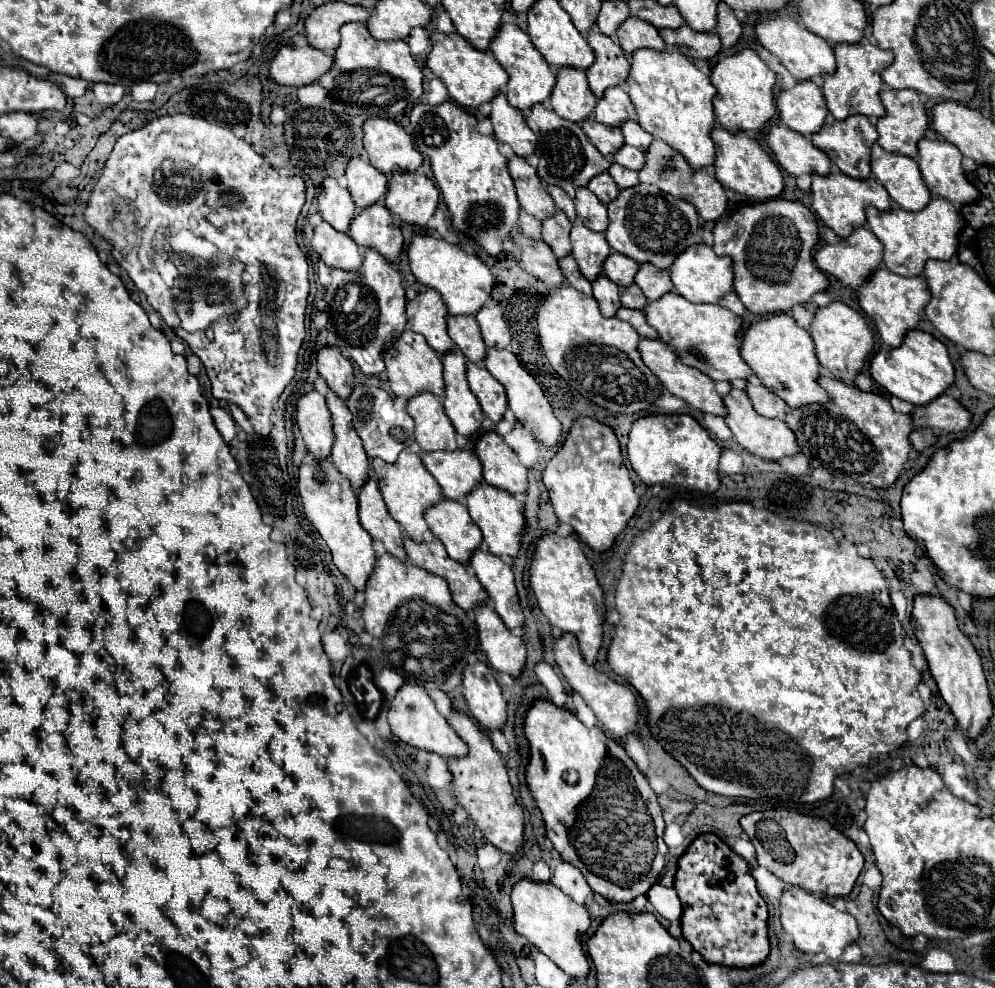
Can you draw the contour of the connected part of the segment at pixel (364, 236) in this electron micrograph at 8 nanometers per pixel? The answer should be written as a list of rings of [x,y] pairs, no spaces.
[[[382,202],[372,204],[356,214],[350,226],[350,238],[360,248],[378,250],[384,258],[390,260],[390,264],[400,262],[404,238],[396,218],[388,212],[388,208],[384,208]]]

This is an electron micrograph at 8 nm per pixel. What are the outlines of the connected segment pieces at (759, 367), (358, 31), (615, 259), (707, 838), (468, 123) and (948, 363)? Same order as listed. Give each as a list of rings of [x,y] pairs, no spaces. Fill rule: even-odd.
[[[770,314],[766,318],[762,318],[758,324],[752,324],[744,334],[740,354],[746,360],[746,364],[756,372],[756,376],[764,382],[764,386],[768,390],[772,390],[776,396],[780,396],[788,406],[802,408],[808,404],[828,404],[830,402],[828,392],[818,384],[820,364],[814,354],[814,342],[812,342],[810,334],[794,322],[794,318],[790,314]]]
[[[350,22],[342,26],[342,42],[334,56],[334,66],[320,78],[334,102],[344,104],[350,116],[370,114],[392,118],[408,104],[416,102],[424,90],[422,70],[410,54],[404,40],[376,40],[370,36],[366,24]]]
[[[612,252],[604,262],[604,274],[612,282],[616,282],[620,288],[634,284],[634,276],[636,276],[638,268],[640,268],[640,264],[636,264],[634,260],[628,260],[628,256],[620,256],[616,252]]]
[[[714,834],[698,836],[678,860],[674,888],[684,904],[682,936],[708,962],[728,968],[752,968],[770,954],[768,906],[756,890],[748,864]]]
[[[446,100],[438,106],[430,104],[416,104],[410,114],[412,130],[414,130],[414,142],[416,148],[430,158],[432,172],[436,178],[436,184],[444,196],[444,202],[450,212],[452,226],[458,232],[464,232],[466,236],[474,238],[490,256],[502,254],[502,242],[506,238],[512,238],[512,230],[520,216],[520,204],[516,200],[514,180],[508,172],[508,158],[500,154],[498,142],[492,136],[484,136],[478,132],[478,120],[462,110],[458,104]]]
[[[912,330],[906,334],[904,344],[894,350],[880,350],[870,364],[870,374],[872,378],[884,386],[892,396],[910,402],[914,406],[924,406],[944,394],[948,386],[954,384],[954,364],[948,356],[946,346],[936,340],[934,336]]]

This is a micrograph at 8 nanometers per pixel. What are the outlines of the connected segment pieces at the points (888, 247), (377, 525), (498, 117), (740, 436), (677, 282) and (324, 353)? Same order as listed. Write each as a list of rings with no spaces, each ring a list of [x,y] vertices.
[[[934,198],[920,212],[906,212],[894,208],[890,212],[880,212],[876,208],[866,210],[866,226],[884,244],[884,266],[900,276],[922,276],[924,260],[952,260],[958,250],[958,234],[964,228],[964,216],[954,208],[952,202]]]
[[[370,478],[364,484],[362,492],[358,494],[358,500],[360,500],[360,522],[364,530],[370,532],[372,540],[380,540],[388,554],[406,562],[408,556],[404,550],[404,534],[396,524],[396,520],[392,520],[392,516],[388,514],[378,490],[378,482],[374,478]]]
[[[498,94],[492,100],[490,120],[494,124],[494,138],[502,144],[508,144],[516,156],[526,158],[534,154],[536,134],[528,128],[524,114],[508,104],[504,94]]]
[[[732,388],[730,394],[724,398],[724,404],[726,404],[726,410],[728,410],[728,416],[726,416],[726,424],[730,426],[730,430],[734,432],[734,438],[736,442],[748,450],[750,454],[754,456],[760,456],[760,458],[766,458],[766,460],[780,460],[784,456],[794,456],[800,452],[798,444],[796,444],[796,436],[794,432],[786,426],[784,420],[772,420],[772,418],[764,418],[760,416],[754,408],[752,408],[752,402],[748,400],[746,392],[742,390],[736,390]]]
[[[698,244],[698,246],[690,246],[686,248],[676,262],[670,268],[672,274],[672,282],[674,288],[680,296],[684,296],[690,302],[696,304],[718,304],[718,300],[732,292],[732,280],[734,280],[734,272],[732,272],[732,260],[730,256],[718,256],[714,254],[714,250],[706,244]]]
[[[326,346],[318,352],[318,372],[338,398],[348,400],[354,388],[354,368],[338,348]]]

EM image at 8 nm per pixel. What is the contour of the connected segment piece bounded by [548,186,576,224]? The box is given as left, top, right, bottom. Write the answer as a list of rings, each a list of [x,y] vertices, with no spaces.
[[[548,186],[548,192],[550,192],[550,196],[554,198],[554,202],[556,202],[556,206],[572,220],[572,224],[574,224],[574,220],[576,220],[576,210],[574,210],[574,202],[568,198],[568,194],[562,190],[562,188],[556,188],[556,186]]]

